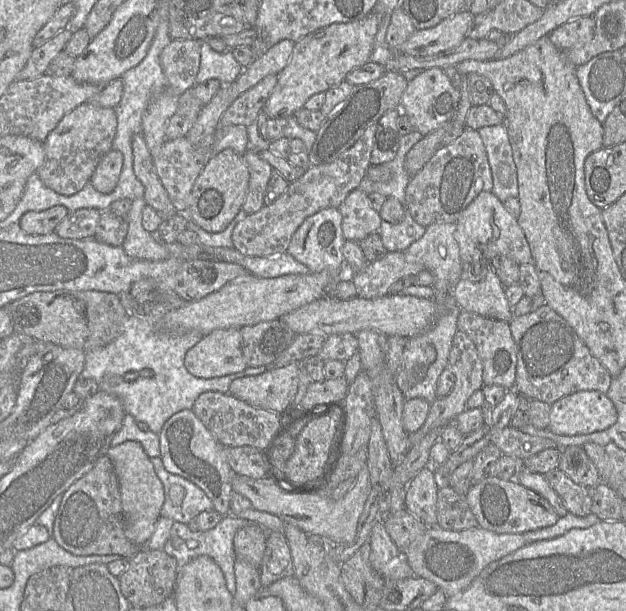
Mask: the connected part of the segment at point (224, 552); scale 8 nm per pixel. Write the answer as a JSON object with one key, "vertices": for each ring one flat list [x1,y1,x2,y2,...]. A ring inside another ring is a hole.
{"vertices":[[226,515,214,528,210,530,192,531,189,528,188,524,174,522,170,529,169,537,164,544,163,551,166,552,169,556,172,556,176,559,178,569,182,568,195,557,198,557,200,555,209,556,221,568,225,577,227,589,232,595,234,595,236,592,236,578,234,569,236,555,233,540,236,532,239,529,252,523,254,522,250,522,249,520,234,515],[174,537,180,537,183,539,183,544,181,544,177,549,175,549,172,545,172,540]]}

